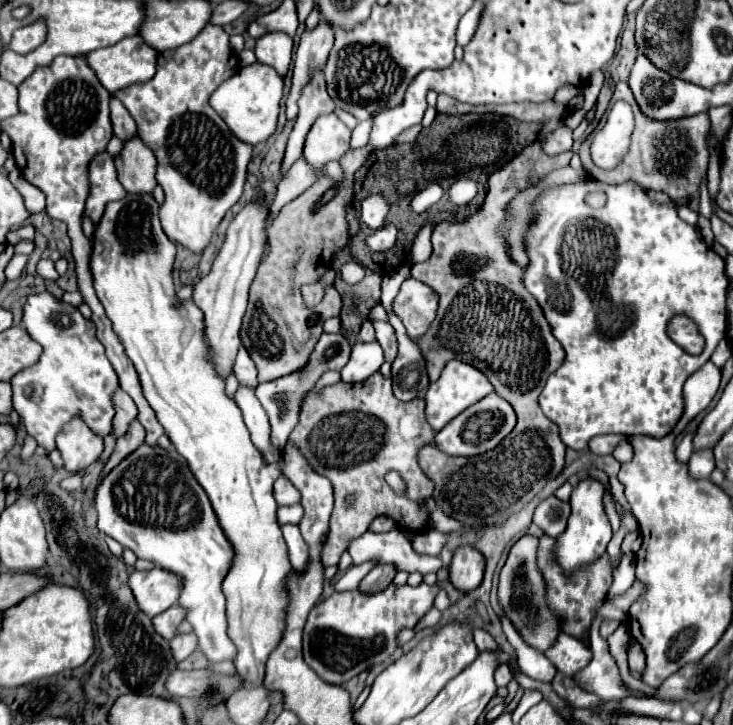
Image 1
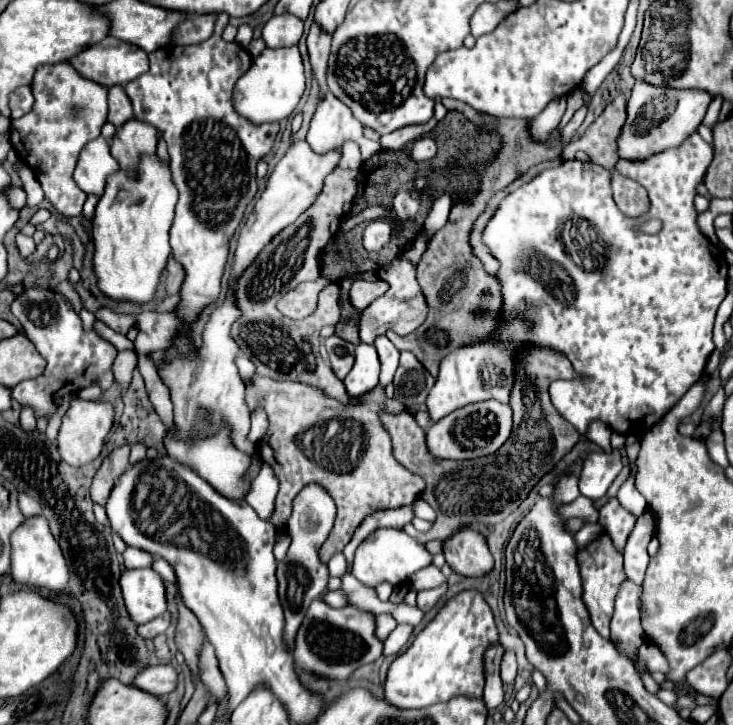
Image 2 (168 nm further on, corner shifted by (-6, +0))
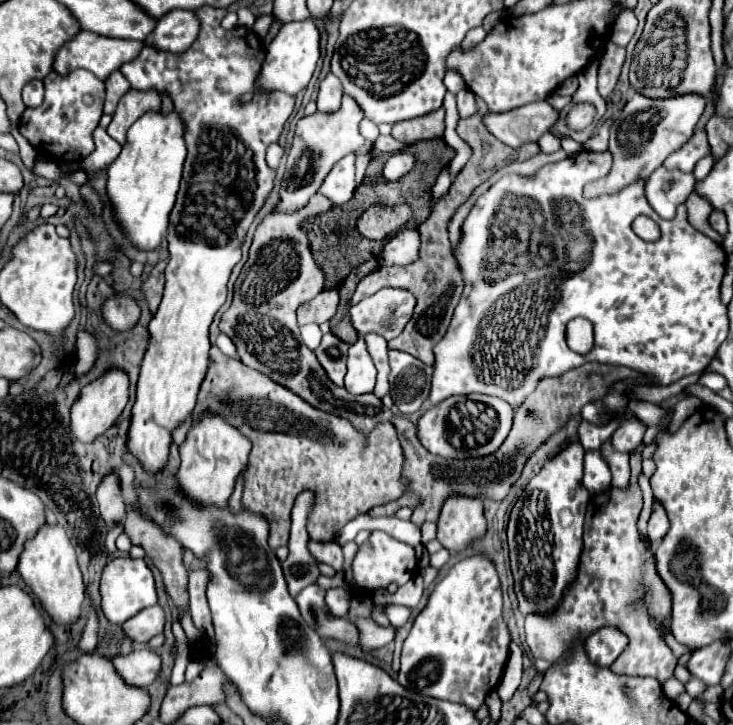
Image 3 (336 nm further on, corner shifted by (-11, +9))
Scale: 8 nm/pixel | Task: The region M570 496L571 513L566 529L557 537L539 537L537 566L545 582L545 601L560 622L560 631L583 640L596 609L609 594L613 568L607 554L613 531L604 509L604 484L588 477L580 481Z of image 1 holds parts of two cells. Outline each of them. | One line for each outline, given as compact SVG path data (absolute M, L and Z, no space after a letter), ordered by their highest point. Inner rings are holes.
M588 477L580 481L570 496L571 513L567 519L566 529L555 537L555 544L552 548L552 557L556 565L562 569L562 575L570 579L585 567L607 554L608 542L613 537L613 531L604 509L604 484Z
M547 534L539 537L537 566L545 582L545 601L551 612L557 616L560 622L560 631L583 640L584 637L588 637L596 609L604 600L604 596L609 594L613 568L610 566L608 554L604 554L591 566L576 571L573 578L568 579L562 575L562 569L553 560L552 548L554 544L555 538L549 537Z

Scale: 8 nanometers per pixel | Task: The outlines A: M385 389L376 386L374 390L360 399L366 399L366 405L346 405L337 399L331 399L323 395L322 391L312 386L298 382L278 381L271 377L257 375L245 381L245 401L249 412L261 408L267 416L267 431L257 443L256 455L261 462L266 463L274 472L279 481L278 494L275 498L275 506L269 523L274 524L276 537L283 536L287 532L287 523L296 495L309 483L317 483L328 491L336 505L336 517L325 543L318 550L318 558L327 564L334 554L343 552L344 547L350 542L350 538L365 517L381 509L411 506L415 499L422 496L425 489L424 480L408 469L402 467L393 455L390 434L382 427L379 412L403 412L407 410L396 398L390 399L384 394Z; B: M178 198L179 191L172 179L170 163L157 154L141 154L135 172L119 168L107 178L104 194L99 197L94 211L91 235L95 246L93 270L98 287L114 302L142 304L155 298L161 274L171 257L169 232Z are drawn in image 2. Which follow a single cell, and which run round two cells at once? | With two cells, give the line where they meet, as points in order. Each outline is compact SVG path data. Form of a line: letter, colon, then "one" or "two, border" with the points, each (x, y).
A: one
B: one

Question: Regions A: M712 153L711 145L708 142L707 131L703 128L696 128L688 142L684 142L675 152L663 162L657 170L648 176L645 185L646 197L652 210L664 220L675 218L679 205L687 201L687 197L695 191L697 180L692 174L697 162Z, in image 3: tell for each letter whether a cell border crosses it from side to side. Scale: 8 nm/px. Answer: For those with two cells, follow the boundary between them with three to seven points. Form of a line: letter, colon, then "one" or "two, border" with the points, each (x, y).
A: two, border (662, 166), (668, 169), (678, 169), (691, 173)

